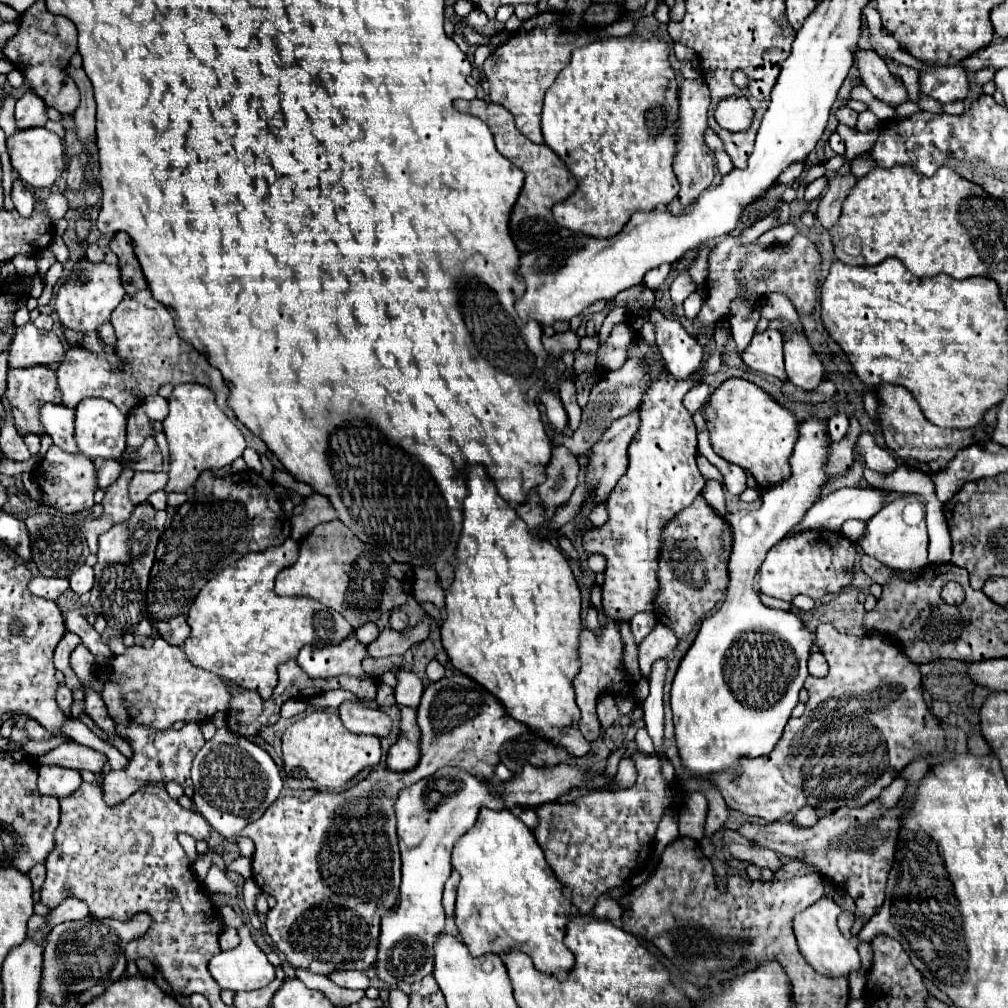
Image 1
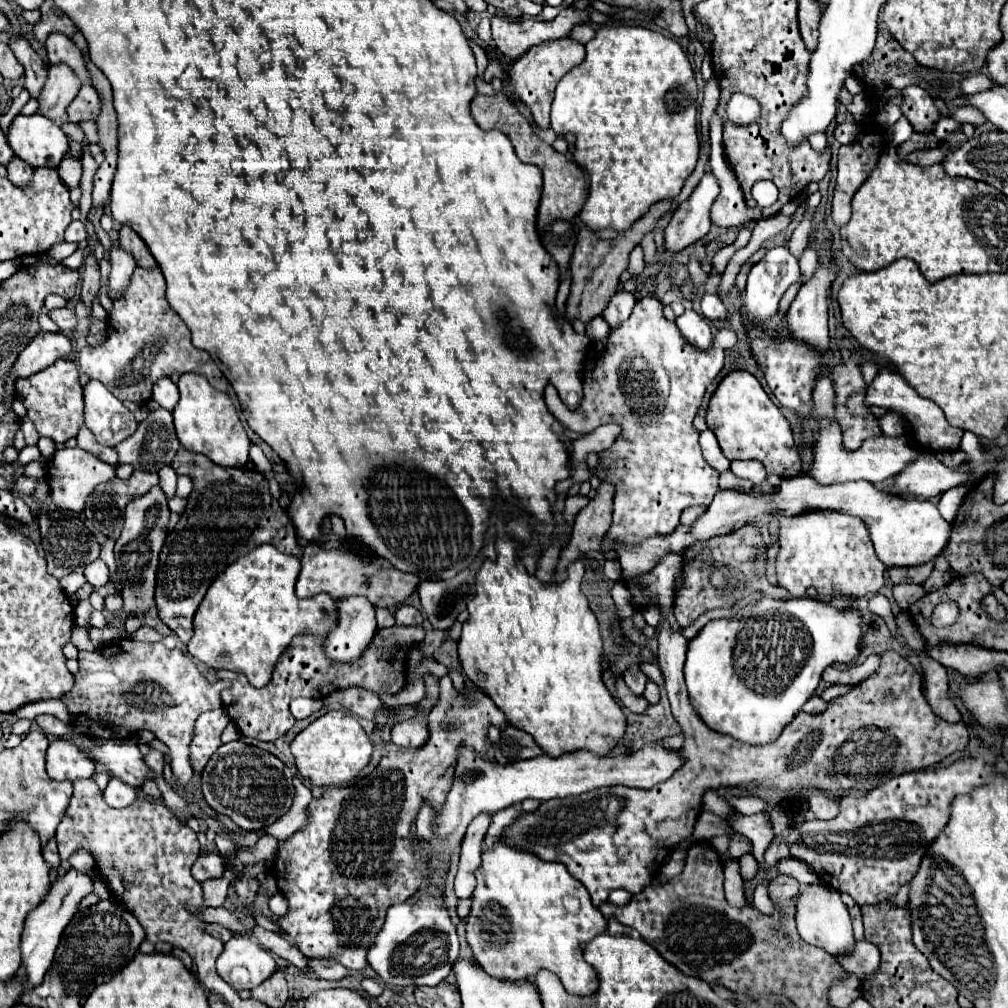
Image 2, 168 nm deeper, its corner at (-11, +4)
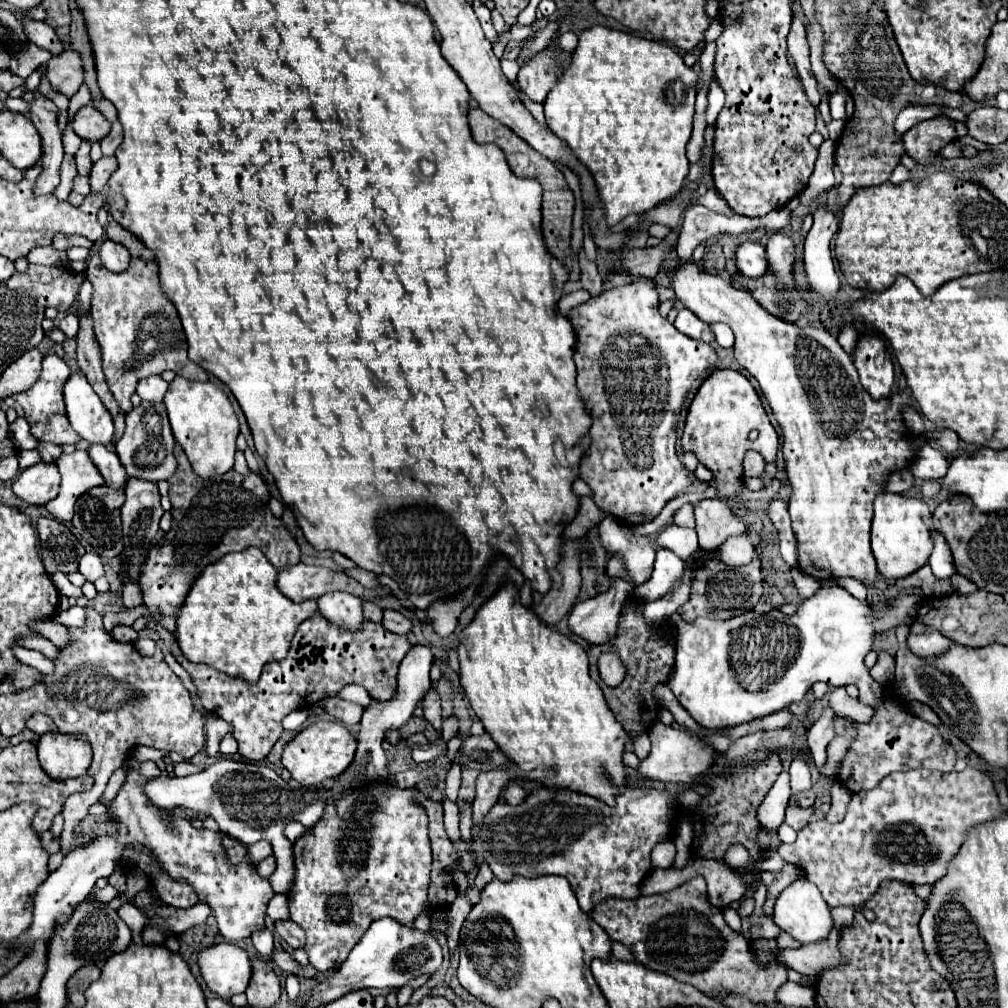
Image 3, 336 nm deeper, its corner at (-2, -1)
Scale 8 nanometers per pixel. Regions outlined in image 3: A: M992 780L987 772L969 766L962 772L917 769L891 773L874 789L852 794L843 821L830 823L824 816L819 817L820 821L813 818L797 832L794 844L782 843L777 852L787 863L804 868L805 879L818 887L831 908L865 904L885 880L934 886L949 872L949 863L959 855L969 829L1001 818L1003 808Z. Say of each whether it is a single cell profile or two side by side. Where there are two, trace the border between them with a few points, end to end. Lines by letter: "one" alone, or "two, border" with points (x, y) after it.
A: one

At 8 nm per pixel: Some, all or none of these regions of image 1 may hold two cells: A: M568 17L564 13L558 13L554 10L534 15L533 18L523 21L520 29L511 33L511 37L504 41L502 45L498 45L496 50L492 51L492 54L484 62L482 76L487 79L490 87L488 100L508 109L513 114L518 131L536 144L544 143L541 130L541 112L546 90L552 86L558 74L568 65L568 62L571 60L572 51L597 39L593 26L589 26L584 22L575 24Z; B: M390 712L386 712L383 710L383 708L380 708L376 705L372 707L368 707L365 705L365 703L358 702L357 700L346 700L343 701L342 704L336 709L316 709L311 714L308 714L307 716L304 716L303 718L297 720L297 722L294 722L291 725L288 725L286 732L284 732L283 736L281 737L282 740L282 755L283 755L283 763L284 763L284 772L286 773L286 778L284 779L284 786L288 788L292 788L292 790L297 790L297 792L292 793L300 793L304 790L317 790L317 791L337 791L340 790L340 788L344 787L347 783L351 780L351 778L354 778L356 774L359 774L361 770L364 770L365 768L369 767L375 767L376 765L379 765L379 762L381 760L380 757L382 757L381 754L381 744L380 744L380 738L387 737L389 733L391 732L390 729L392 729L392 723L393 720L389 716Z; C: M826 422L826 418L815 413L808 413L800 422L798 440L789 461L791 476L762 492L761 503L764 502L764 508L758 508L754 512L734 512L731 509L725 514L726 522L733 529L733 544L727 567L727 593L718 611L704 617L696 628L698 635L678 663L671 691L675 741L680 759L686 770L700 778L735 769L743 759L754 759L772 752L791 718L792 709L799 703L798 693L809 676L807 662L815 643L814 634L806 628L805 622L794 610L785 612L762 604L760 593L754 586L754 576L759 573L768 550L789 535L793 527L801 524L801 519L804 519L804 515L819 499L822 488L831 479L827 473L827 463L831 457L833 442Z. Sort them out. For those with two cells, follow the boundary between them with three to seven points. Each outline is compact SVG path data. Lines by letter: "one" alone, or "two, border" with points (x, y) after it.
A: one
B: two, border (336, 710), (341, 721), (351, 731), (375, 735), (379, 739)
C: one

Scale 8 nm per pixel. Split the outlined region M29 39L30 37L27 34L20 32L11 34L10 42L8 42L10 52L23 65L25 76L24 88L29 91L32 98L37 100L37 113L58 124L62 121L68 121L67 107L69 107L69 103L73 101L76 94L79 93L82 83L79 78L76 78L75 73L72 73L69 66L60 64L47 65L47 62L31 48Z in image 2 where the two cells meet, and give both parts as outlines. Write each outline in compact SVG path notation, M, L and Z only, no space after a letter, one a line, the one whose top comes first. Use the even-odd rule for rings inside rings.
M24 33L11 34L8 46L10 52L24 68L24 88L29 91L32 98L39 97L44 84L44 77L47 76L47 62L31 48L30 37Z
M48 65L47 76L41 88L37 113L60 124L68 121L67 107L82 86L79 78L66 65Z

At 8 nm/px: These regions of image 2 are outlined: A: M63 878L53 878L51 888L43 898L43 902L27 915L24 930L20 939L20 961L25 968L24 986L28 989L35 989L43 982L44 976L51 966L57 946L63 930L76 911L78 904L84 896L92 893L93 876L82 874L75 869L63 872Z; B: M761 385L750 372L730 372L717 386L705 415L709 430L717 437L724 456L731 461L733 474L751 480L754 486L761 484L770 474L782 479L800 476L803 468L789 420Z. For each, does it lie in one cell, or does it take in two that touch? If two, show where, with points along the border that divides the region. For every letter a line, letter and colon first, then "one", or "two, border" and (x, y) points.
A: one
B: two, border (731, 461), (733, 459), (757, 460), (768, 474)

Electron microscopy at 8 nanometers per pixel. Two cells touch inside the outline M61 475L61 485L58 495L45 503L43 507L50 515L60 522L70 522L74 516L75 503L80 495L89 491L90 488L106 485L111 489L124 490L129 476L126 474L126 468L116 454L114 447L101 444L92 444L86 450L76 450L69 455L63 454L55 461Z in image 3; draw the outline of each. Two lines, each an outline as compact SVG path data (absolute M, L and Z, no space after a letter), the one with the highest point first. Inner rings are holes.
M92 444L87 449L87 453L102 474L106 486L115 490L125 489L129 476L126 474L126 468L123 467L114 447Z
M86 450L63 454L55 463L61 475L61 485L58 495L45 503L43 509L60 522L70 522L78 497L90 488L105 485L105 481Z

